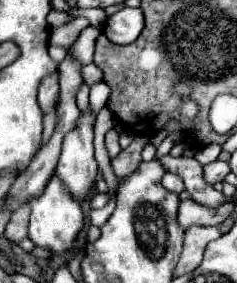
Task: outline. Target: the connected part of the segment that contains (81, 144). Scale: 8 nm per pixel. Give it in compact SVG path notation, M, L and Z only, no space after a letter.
M92 108L80 114L76 126L64 136L62 154L56 168L56 174L62 178L76 200L84 200L88 196L98 172L92 146L94 120L96 114L92 112Z

